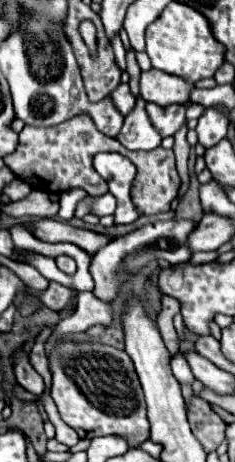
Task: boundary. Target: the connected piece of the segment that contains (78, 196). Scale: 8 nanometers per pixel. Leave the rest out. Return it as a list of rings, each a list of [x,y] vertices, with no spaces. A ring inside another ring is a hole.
[[[71,188],[61,192],[61,200],[59,200],[59,218],[61,220],[71,220],[73,212],[77,208],[77,204],[87,196],[87,192],[83,188]]]

